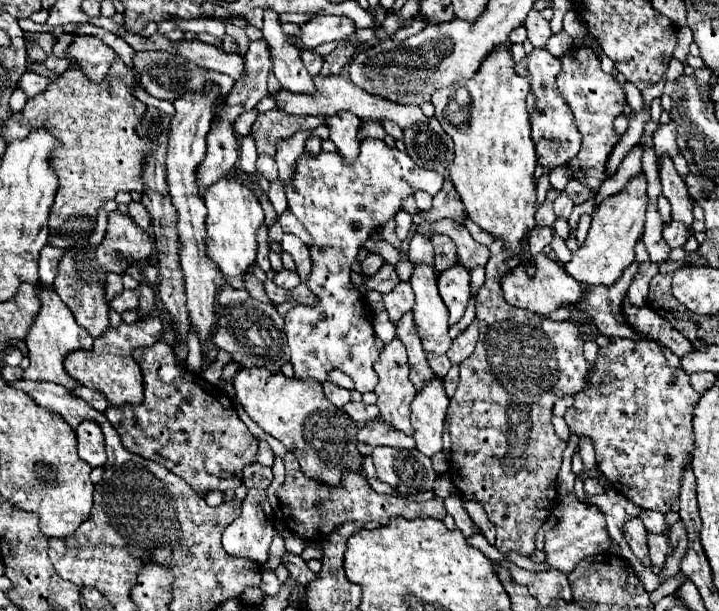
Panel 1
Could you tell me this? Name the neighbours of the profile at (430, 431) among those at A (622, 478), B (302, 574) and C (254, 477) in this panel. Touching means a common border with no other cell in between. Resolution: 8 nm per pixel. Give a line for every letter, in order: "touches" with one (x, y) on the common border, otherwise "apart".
A: apart
B: apart
C: apart

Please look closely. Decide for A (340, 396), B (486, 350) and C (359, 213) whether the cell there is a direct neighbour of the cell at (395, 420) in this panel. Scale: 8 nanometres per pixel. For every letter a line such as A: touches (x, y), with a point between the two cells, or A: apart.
A: apart
B: apart
C: touches (376, 371)

